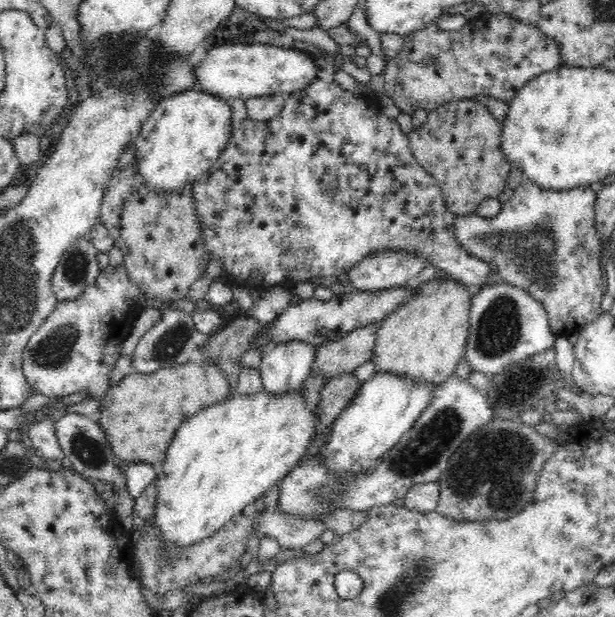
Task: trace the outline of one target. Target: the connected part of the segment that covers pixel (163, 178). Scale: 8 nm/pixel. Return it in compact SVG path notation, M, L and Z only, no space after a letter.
M196 88L162 98L143 122L140 132L133 138L135 162L146 189L154 190L154 193L160 195L168 195L173 190L192 185L220 156L222 149L229 143L232 129L232 110L226 99Z

